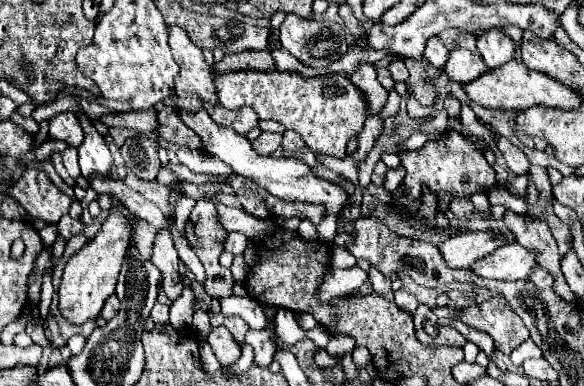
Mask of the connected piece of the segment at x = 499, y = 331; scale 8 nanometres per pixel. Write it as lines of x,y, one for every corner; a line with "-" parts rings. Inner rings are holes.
492,296
490,300
482,304
474,304
468,308
462,308
458,312
458,318
482,332
488,332
494,340
494,348
502,354
510,354
520,342
528,338
528,330
520,316
510,308
508,300
504,296

